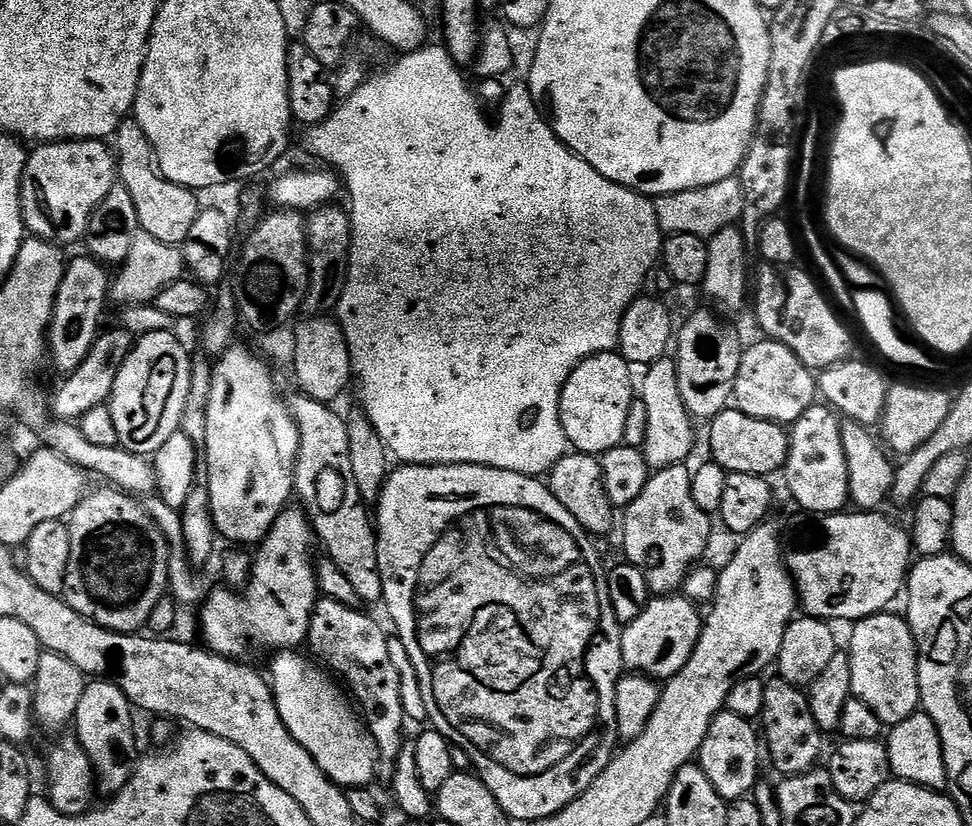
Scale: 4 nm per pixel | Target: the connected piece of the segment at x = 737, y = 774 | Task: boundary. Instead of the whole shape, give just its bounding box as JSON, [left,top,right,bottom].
[698,710,762,802]

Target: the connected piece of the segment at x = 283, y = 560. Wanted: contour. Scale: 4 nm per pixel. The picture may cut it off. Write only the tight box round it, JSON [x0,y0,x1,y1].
[200,506,318,658]

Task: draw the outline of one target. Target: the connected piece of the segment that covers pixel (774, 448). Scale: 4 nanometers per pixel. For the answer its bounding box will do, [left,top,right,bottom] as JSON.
[707,406,789,478]

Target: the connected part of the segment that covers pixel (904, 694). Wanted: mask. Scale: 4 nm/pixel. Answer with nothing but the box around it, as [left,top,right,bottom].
[846,610,920,726]

